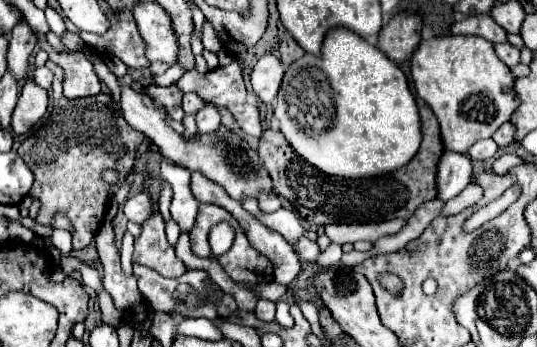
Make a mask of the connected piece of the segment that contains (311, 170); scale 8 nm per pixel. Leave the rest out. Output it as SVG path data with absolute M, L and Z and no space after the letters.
M423 103L419 107L419 115L421 115L423 141L417 155L411 159L409 165L377 177L343 179L343 177L325 175L323 171L315 169L311 163L305 163L305 159L293 151L293 147L287 143L287 139L279 129L263 131L257 153L259 159L263 161L263 167L269 171L273 179L275 195L285 197L299 211L299 215L311 225L325 227L329 223L371 223L387 219L409 219L423 201L437 197L435 173L437 173L437 161L443 153L437 117Z

